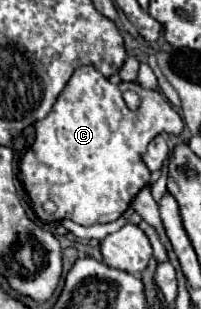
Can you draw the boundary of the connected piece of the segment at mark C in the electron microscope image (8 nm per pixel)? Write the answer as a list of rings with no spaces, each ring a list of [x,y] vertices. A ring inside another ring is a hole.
[[[83,65],[73,73],[51,113],[33,127],[35,143],[19,163],[33,211],[47,223],[67,217],[87,227],[109,223],[123,215],[149,181],[149,169],[141,159],[147,141],[163,131],[179,137],[183,121],[159,91],[143,89],[137,83],[113,85],[93,65]],[[127,89],[139,95],[141,105],[137,109],[125,105],[123,91]],[[47,201],[55,205],[53,213],[43,209]]]

